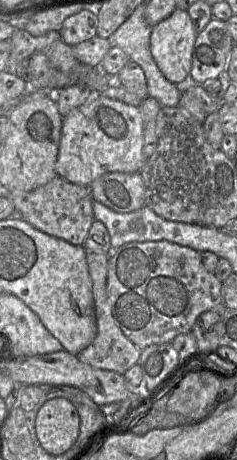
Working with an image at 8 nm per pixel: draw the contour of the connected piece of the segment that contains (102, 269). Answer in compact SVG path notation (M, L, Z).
M86 251L89 274L93 284L97 334L93 342L75 356L81 362L94 368L110 370L123 375L129 368L137 364L141 350L125 336L113 318L107 294L108 256L108 254Z

